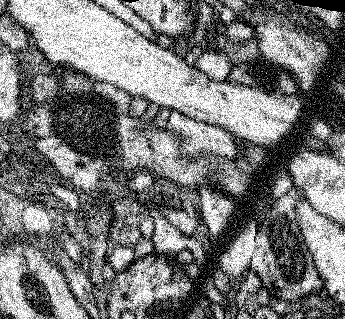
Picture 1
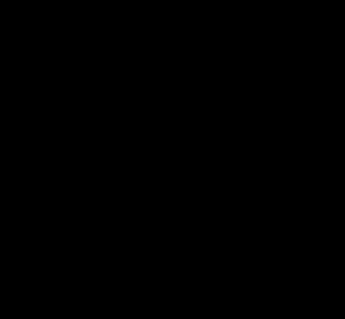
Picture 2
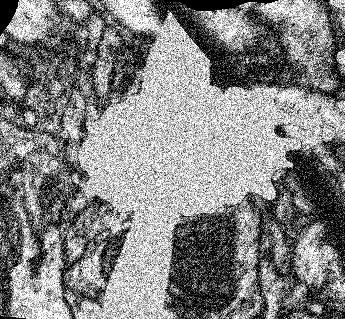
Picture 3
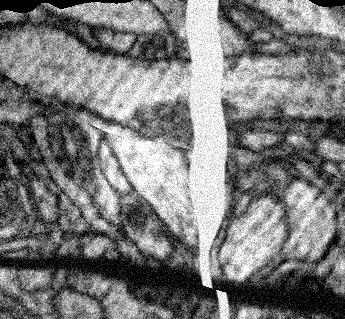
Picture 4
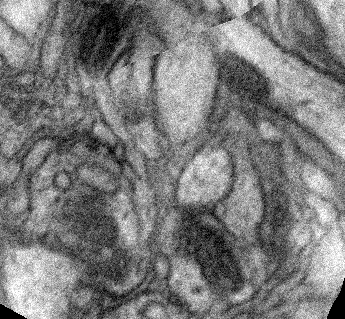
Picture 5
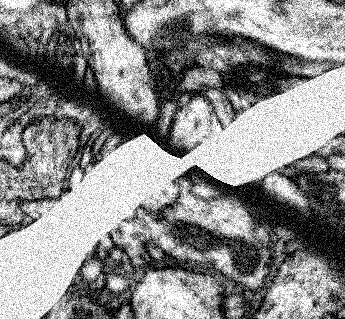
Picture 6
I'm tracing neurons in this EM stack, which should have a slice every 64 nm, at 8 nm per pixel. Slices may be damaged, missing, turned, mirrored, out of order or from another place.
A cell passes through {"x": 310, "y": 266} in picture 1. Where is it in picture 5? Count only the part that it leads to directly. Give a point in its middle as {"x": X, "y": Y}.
{"x": 203, "y": 266}

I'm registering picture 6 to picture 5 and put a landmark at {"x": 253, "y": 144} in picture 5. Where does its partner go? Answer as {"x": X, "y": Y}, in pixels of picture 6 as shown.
{"x": 214, "y": 81}

